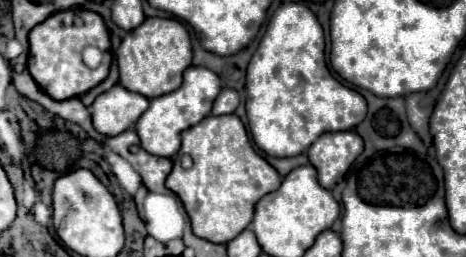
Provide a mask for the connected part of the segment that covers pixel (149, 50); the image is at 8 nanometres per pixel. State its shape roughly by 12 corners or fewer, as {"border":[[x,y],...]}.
{"border":[[145,19],[117,49],[119,83],[147,99],[181,87],[193,49],[177,19]]}

